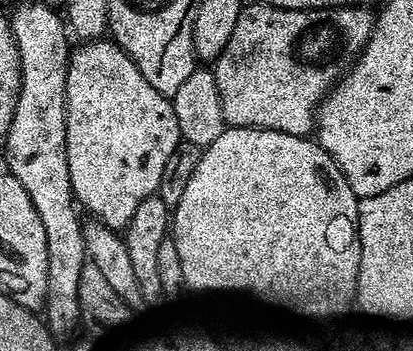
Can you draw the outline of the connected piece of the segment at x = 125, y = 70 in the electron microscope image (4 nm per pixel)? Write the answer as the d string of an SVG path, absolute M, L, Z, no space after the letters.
M86 40L78 45L71 49L70 63L66 72L66 159L68 160L68 176L74 189L75 199L81 205L83 202L94 213L91 215L97 221L103 222L108 228L122 232L125 231L126 225L130 223L139 200L147 198L149 194L157 191L160 176L164 176L164 164L168 164L168 156L172 156L172 152L179 144L180 137L176 114L173 111L171 99L165 94L156 92L156 88L152 88L152 84L148 84L148 80L144 80L140 68L136 68L136 64L132 64L129 56L113 40Z

